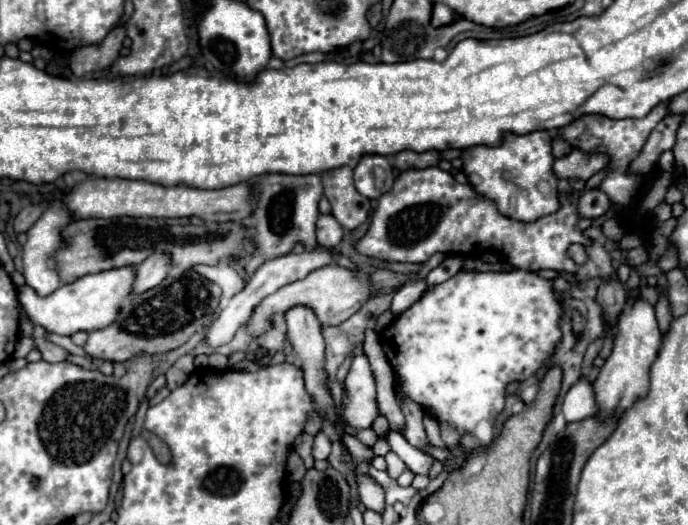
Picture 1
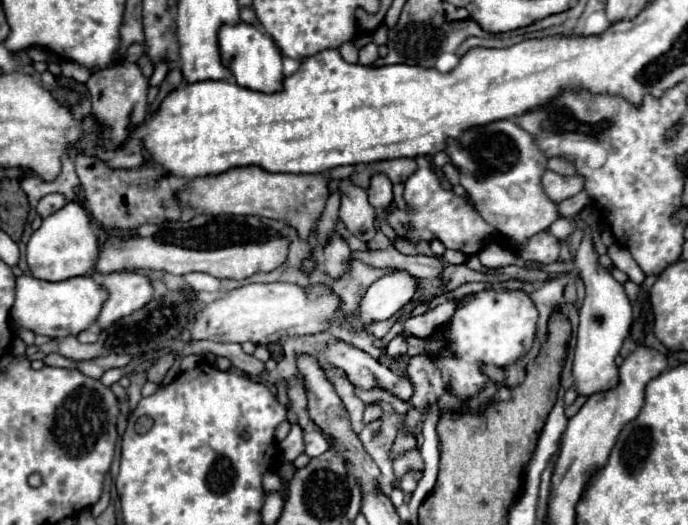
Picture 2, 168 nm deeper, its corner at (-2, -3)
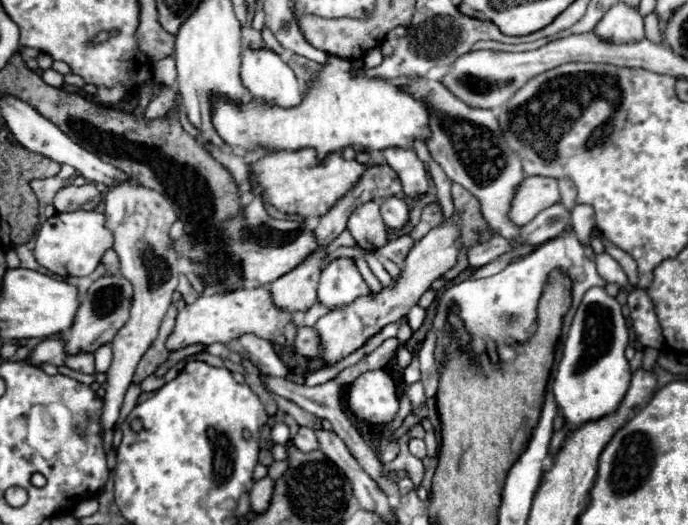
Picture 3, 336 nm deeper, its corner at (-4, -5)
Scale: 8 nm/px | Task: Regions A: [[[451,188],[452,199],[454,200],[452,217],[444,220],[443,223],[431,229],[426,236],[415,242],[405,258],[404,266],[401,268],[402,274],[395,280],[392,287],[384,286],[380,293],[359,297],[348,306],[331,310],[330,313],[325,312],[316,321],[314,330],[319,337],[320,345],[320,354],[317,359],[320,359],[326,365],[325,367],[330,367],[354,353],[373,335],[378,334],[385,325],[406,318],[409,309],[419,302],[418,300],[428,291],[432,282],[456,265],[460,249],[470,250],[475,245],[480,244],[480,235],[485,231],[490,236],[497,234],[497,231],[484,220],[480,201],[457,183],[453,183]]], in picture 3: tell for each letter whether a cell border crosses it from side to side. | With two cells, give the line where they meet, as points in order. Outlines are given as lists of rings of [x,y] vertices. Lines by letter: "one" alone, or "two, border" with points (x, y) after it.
A: one

